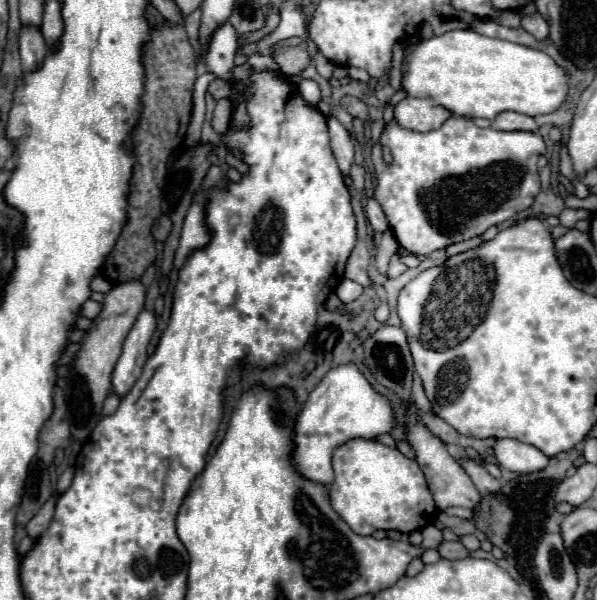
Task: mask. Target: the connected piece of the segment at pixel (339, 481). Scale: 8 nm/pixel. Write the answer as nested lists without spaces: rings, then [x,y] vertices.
[[[350,440],[334,452],[332,466],[336,476],[330,484],[330,500],[354,532],[362,536],[374,530],[414,532],[436,520],[436,504],[422,470],[400,450],[376,440]]]

